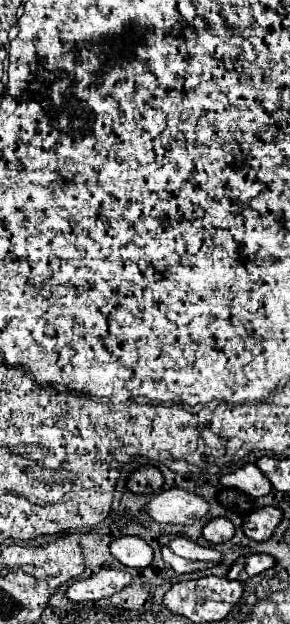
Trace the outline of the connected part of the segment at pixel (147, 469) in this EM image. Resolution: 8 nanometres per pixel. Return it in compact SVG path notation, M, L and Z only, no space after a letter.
M143 466L135 470L127 482L127 488L135 494L153 494L163 486L163 476L155 466Z

